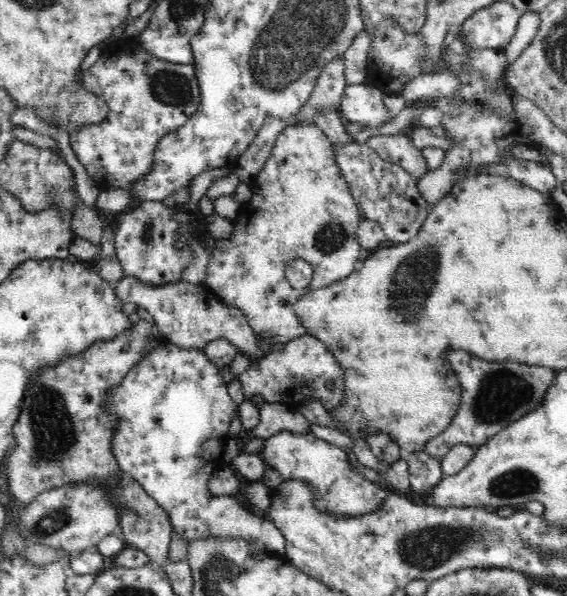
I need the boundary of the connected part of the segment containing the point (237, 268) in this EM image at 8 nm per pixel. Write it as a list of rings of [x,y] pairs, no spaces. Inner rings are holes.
[[[314,124],[286,127],[286,129],[278,135],[278,139],[276,139],[276,143],[274,143],[274,147],[272,147],[272,153],[270,153],[270,157],[268,157],[264,169],[256,175],[254,180],[249,183],[249,186],[252,192],[252,199],[244,205],[244,208],[240,210],[239,215],[236,217],[232,227],[232,235],[230,235],[228,239],[216,241],[214,253],[212,253],[213,257],[208,265],[205,283],[222,302],[242,310],[242,314],[246,316],[246,320],[248,320],[248,324],[250,324],[255,334],[264,336],[264,340],[270,342],[270,344],[280,342],[286,345],[289,341],[292,341],[292,339],[306,334],[306,326],[302,324],[302,320],[300,320],[300,318],[296,316],[296,312],[294,312],[295,301],[306,295],[306,293],[324,289],[337,280],[346,279],[348,275],[356,271],[356,263],[358,263],[361,248],[357,238],[357,229],[359,223],[364,218],[350,191],[348,182],[344,179],[344,176],[340,173],[340,168],[336,165],[336,158],[334,157],[334,149],[331,141],[324,135],[324,132]],[[296,259],[303,259],[308,262],[313,269],[313,278],[310,284],[303,289],[295,289],[292,287],[288,279],[284,276],[286,265]]]

